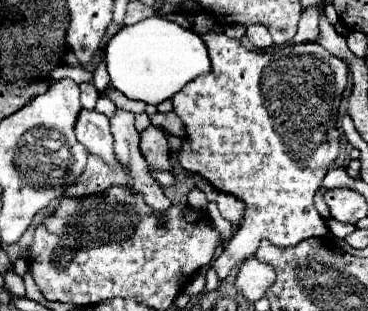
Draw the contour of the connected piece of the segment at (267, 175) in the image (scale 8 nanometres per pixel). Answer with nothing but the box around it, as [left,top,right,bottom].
[172,32,348,278]

